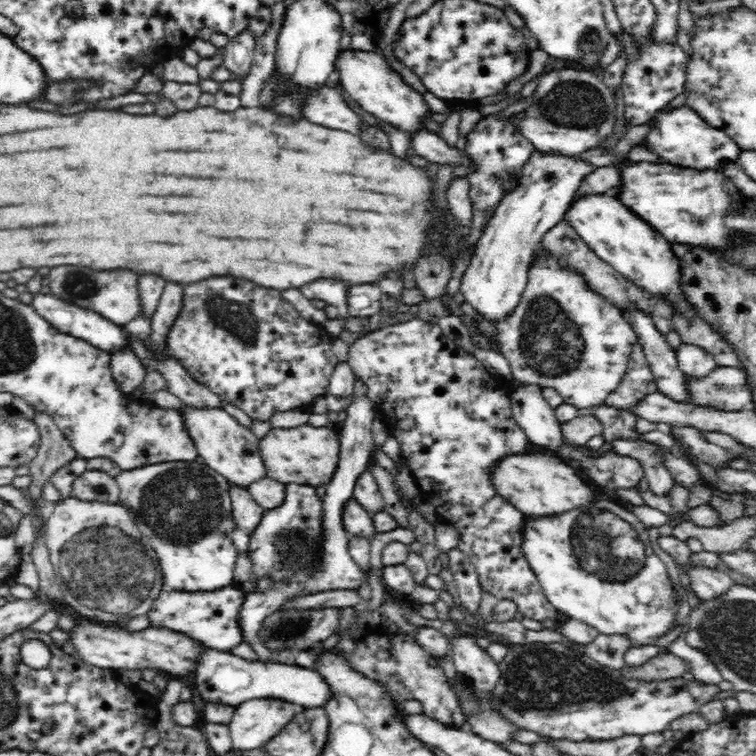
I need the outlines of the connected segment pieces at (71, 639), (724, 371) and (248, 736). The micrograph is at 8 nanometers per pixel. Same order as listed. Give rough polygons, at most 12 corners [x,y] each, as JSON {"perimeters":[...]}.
{"perimeters":[[[102,619],[50,640],[104,668],[193,672],[197,641],[166,626]],[[719,366],[691,378],[697,404],[740,411],[755,403],[748,371]],[[250,697],[229,722],[233,748],[264,747],[305,708]]]}

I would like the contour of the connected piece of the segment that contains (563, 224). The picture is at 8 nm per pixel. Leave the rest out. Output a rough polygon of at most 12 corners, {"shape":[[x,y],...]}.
{"shape":[[563,218],[526,270],[554,260],[621,313],[650,316],[654,291],[618,272]]}

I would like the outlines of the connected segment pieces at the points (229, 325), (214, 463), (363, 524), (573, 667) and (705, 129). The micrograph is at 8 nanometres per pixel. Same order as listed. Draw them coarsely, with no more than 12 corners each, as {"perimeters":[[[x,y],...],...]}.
{"perimeters":[[[236,276],[184,286],[163,336],[250,418],[307,408],[320,323]],[[182,404],[206,467],[246,486],[266,474],[258,439],[217,406]],[[350,495],[340,505],[348,535],[373,536],[371,514]],[[561,643],[508,646],[494,695],[538,735],[669,733],[684,676],[628,681]],[[685,105],[646,136],[664,162],[714,169],[738,143]]]}

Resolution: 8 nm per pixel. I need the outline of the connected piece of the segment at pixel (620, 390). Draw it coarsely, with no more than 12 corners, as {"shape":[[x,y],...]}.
{"shape":[[642,345],[603,406],[635,415],[656,391]]}

